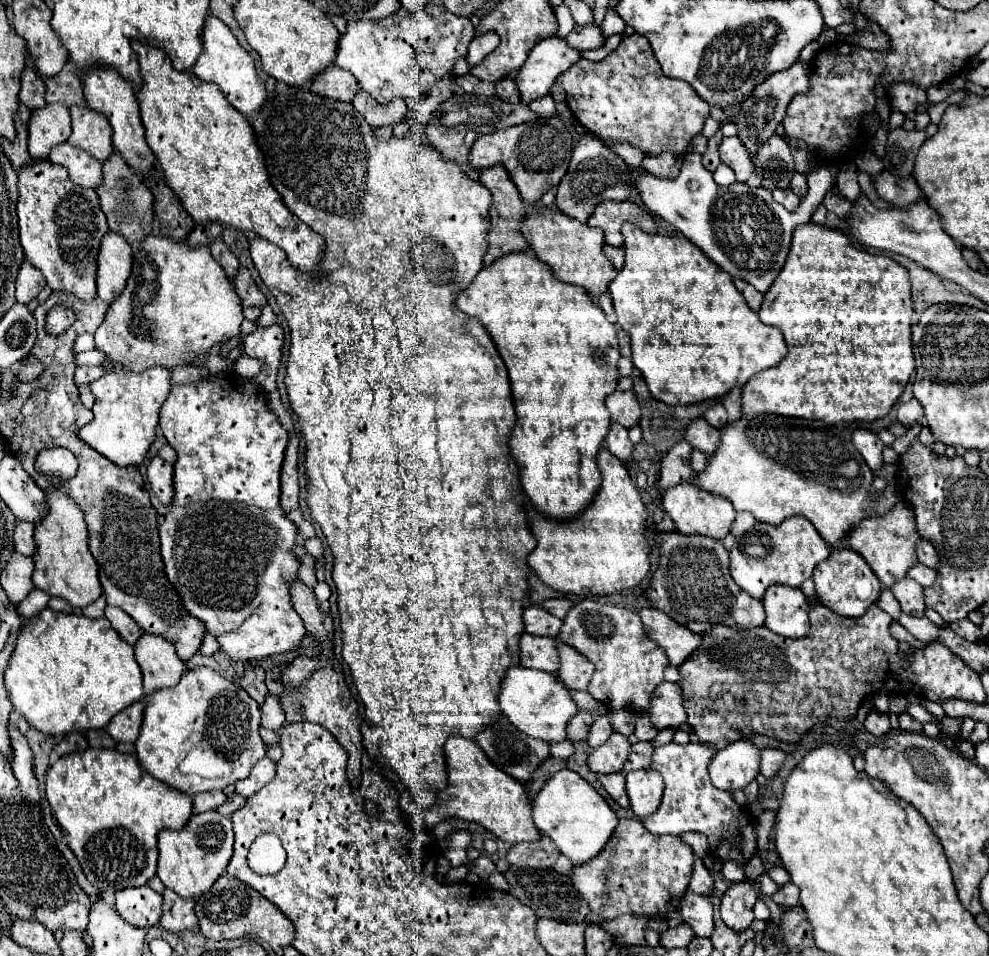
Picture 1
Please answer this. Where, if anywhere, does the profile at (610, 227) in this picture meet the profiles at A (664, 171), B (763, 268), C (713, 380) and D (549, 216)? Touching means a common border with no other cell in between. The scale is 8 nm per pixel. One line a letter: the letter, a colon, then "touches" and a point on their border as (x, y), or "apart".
A: apart
B: touches (652, 214)
C: touches (636, 225)
D: touches (600, 229)

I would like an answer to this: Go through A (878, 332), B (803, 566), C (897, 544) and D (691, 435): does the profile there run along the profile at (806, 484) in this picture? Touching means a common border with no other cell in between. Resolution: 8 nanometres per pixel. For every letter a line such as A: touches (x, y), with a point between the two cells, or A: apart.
A: touches (797, 417)
B: touches (806, 519)
C: touches (870, 513)
D: touches (717, 443)

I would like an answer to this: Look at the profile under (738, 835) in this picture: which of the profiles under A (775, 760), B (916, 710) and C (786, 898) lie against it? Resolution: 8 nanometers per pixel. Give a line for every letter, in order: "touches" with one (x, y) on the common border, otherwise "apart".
A: apart
B: apart
C: apart

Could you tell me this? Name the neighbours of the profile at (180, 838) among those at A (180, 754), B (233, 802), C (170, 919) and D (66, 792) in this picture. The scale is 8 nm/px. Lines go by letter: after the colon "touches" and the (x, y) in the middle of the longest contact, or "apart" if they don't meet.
A: apart
B: touches (222, 813)
C: touches (178, 893)
D: touches (157, 839)

